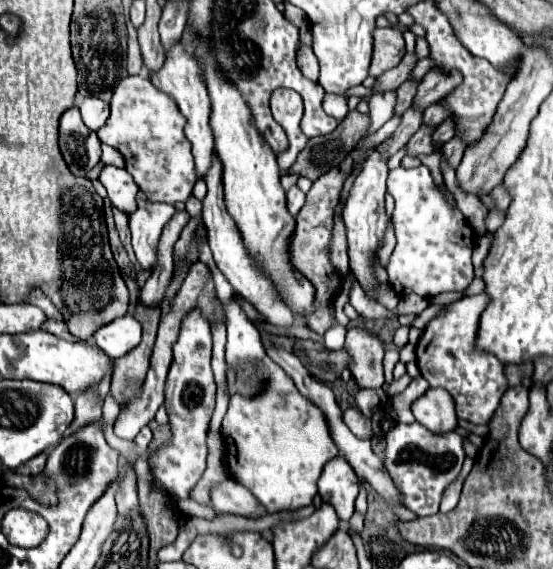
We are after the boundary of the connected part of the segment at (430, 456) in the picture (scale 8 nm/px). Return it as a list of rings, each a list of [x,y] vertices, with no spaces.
[[[397,424],[391,432],[385,434],[387,440],[387,458],[385,468],[391,474],[403,506],[413,510],[417,516],[431,516],[439,512],[443,492],[453,484],[461,472],[465,452],[463,438],[457,432],[433,434],[421,424]]]

